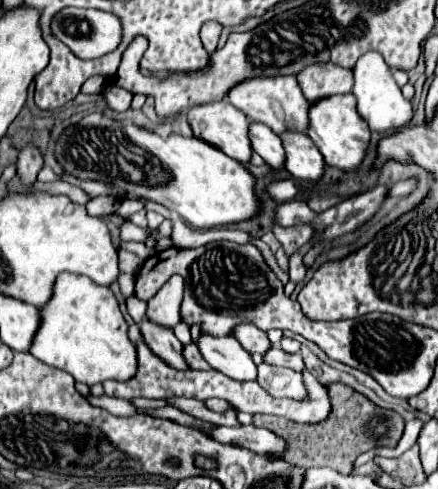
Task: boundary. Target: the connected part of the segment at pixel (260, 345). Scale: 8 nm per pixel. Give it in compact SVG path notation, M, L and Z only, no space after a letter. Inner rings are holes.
M242 323L236 327L234 337L240 341L240 345L248 351L248 353L260 353L264 355L264 351L268 351L268 347L272 347L268 333L256 329L252 323Z

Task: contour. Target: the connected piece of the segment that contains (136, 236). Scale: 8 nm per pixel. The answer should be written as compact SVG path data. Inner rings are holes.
M124 221L120 225L120 239L122 241L144 241L148 233L150 233L150 229L140 229L132 221Z

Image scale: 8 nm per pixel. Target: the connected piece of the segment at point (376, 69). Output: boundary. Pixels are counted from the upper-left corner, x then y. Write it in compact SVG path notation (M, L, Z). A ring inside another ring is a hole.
M368 51L366 55L362 55L358 59L358 63L354 65L352 71L354 71L354 89L352 89L352 93L358 99L358 113L370 125L372 131L390 133L390 131L398 131L398 129L406 127L412 121L412 117L414 117L412 103L402 97L402 91L396 85L394 77L392 77L392 71L384 63L380 53Z

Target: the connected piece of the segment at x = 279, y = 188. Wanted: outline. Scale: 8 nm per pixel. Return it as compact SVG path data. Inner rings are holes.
M284 179L284 181L274 181L270 187L268 187L270 195L278 201L288 201L292 199L296 193L298 193L298 187L294 185L294 181L290 179Z

